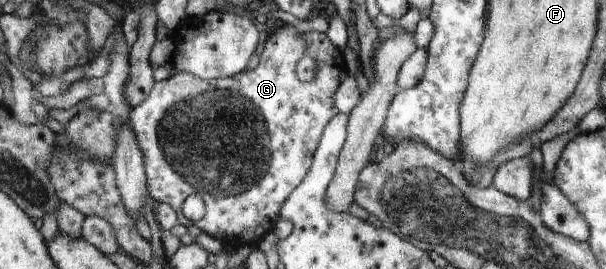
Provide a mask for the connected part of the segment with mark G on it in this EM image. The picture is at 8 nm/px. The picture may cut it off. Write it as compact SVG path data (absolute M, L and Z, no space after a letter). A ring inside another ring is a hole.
M279 23L269 33L261 54L259 64L253 70L242 72L241 75L233 75L232 77L222 77L221 79L198 79L193 74L187 72L178 72L163 81L155 81L149 96L141 105L130 110L127 116L127 125L133 130L138 148L143 154L143 167L145 170L147 189L154 200L155 205L159 203L169 204L177 211L177 222L186 227L196 226L200 228L202 233L209 234L212 238L219 240L223 246L232 248L240 248L243 246L251 246L258 248L259 242L262 240L260 236L268 234L270 230L274 230L274 224L277 224L278 212L288 195L306 178L310 165L313 163L313 154L317 150L318 143L321 142L321 136L324 134L326 126L330 120L339 112L336 105L336 92L340 86L340 71L345 70L344 56L340 48L335 47L333 41L329 39L326 33L317 31L299 32L295 27L288 24ZM310 56L316 62L316 70L314 70L314 80L310 82L300 82L296 76L296 66L302 58ZM191 194L202 196L206 205L206 214L199 220L190 222L186 220L186 216L182 214L182 203Z

